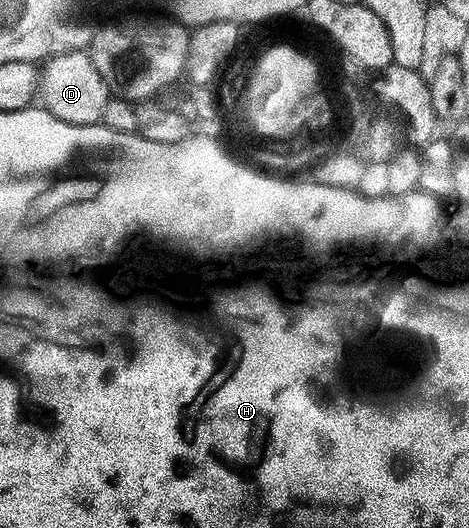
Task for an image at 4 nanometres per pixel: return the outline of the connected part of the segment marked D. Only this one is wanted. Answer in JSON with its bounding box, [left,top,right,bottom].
[38,50,109,125]

